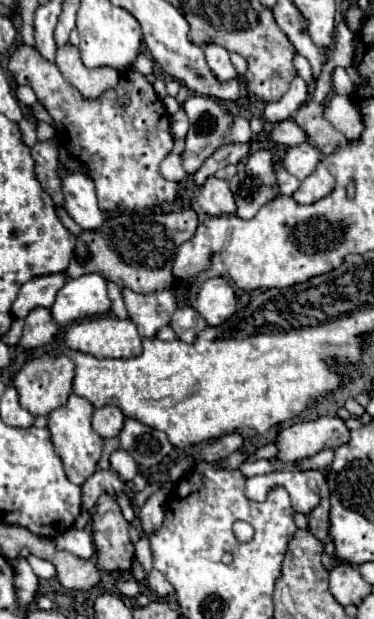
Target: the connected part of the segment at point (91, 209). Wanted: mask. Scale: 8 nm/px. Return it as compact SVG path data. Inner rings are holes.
M69 174L63 180L65 210L83 230L101 230L105 218L97 206L97 190L89 176Z

